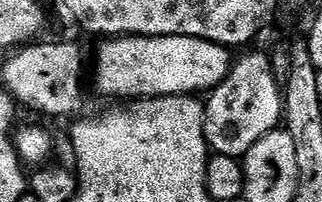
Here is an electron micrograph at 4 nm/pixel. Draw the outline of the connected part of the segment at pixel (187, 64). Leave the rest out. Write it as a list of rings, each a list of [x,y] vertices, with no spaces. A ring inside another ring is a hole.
[[[108,37],[96,51],[96,87],[112,99],[165,99],[167,95],[211,93],[228,76],[234,55],[229,48],[198,37]]]

